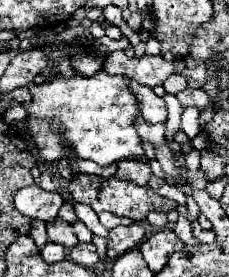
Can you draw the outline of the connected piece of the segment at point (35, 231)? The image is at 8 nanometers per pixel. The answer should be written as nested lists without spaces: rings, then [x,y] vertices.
[[[33,220],[29,236],[35,240],[37,248],[41,250],[41,248],[47,244],[47,228],[45,228],[45,222],[41,222],[41,220]]]

